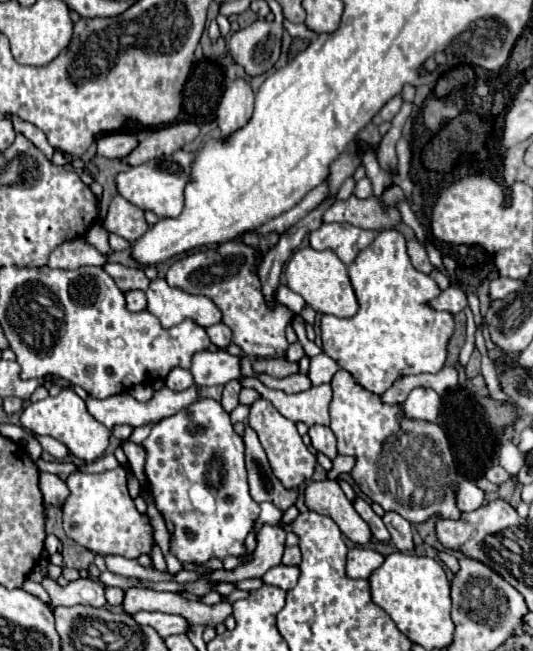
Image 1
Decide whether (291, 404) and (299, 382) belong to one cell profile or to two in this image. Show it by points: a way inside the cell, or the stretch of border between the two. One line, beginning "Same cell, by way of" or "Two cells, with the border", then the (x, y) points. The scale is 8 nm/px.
Two cells, with the border (254, 374), (266, 387), (269, 387), (270, 389), (284, 391), (284, 393), (294, 394), (302, 391), (307, 391), (308, 389), (311, 389), (311, 386)

